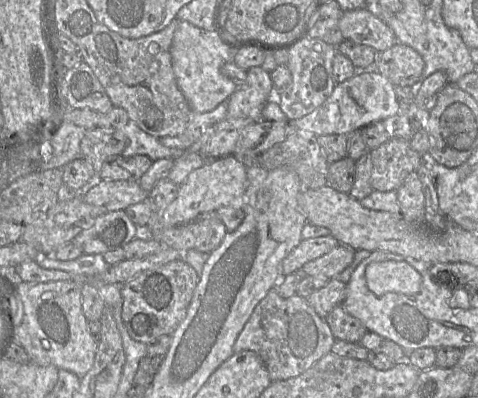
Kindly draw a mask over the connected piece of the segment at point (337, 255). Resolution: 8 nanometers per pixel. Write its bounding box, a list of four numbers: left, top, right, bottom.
[300,244,355,278]

